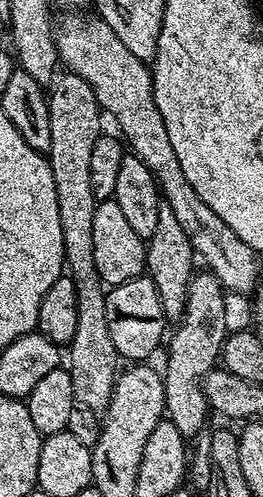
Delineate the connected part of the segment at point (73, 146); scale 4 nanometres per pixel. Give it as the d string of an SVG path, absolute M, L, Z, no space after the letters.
M67 69L53 71L46 94L50 117L50 149L46 158L58 193L66 271L78 293L78 329L74 329L74 337L66 351L66 370L74 385L77 404L88 411L103 413L110 405L116 384L118 356L114 341L110 341L110 325L106 325L106 287L98 277L98 265L94 265L94 209L98 200L90 190L90 153L94 141L102 134L102 108L90 84Z

